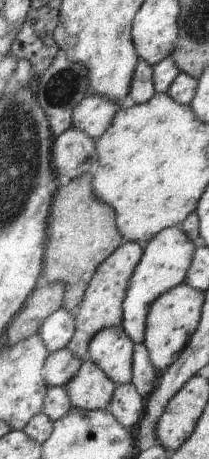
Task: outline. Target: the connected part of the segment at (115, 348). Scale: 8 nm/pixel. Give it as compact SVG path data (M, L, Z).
M124 326L100 330L90 345L95 361L118 385L129 384L134 377L134 354L136 344Z

